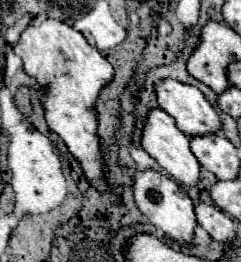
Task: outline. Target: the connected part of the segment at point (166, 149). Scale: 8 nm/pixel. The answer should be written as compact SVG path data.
M149 109L147 117L145 117L143 135L141 135L141 145L159 163L159 167L165 169L165 173L169 173L175 181L185 183L185 185L195 185L199 181L201 165L189 149L189 137L175 127L173 117L169 117L163 109Z

